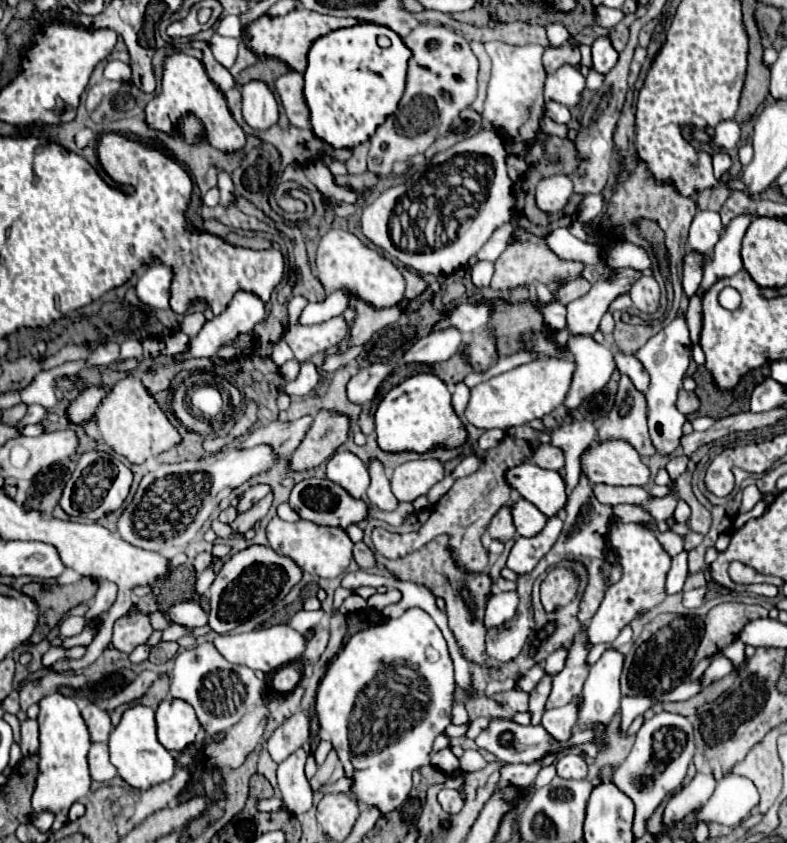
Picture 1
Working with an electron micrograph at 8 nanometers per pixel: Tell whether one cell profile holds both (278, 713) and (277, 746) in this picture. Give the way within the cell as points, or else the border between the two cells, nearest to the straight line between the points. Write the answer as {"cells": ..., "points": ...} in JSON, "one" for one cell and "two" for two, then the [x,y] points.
{"cells":"two","points":[[264,742],[268,740],[277,727],[288,721],[300,709]]}

